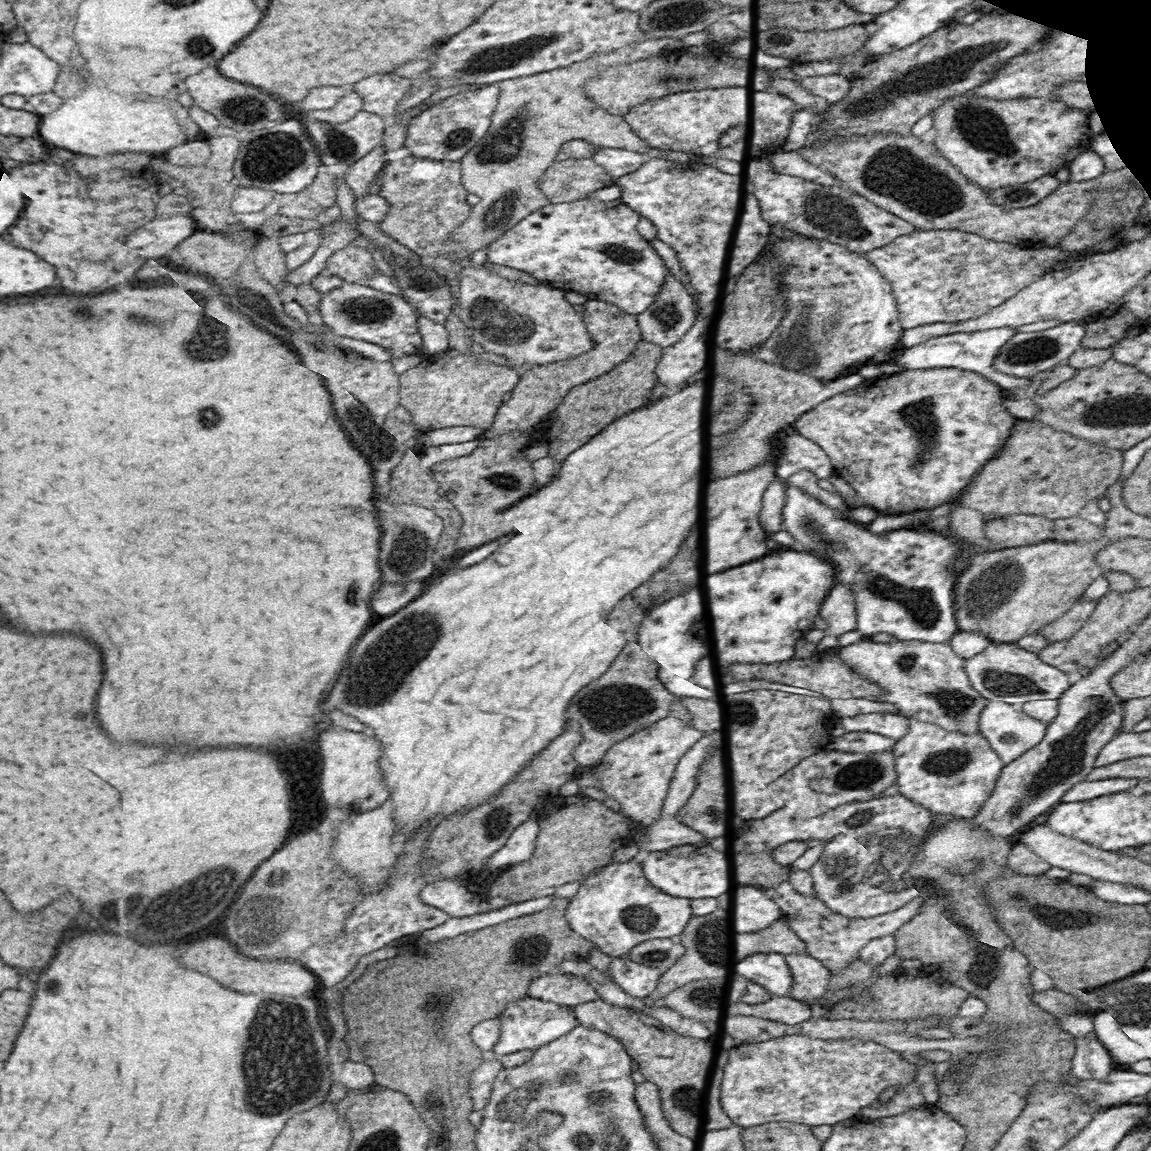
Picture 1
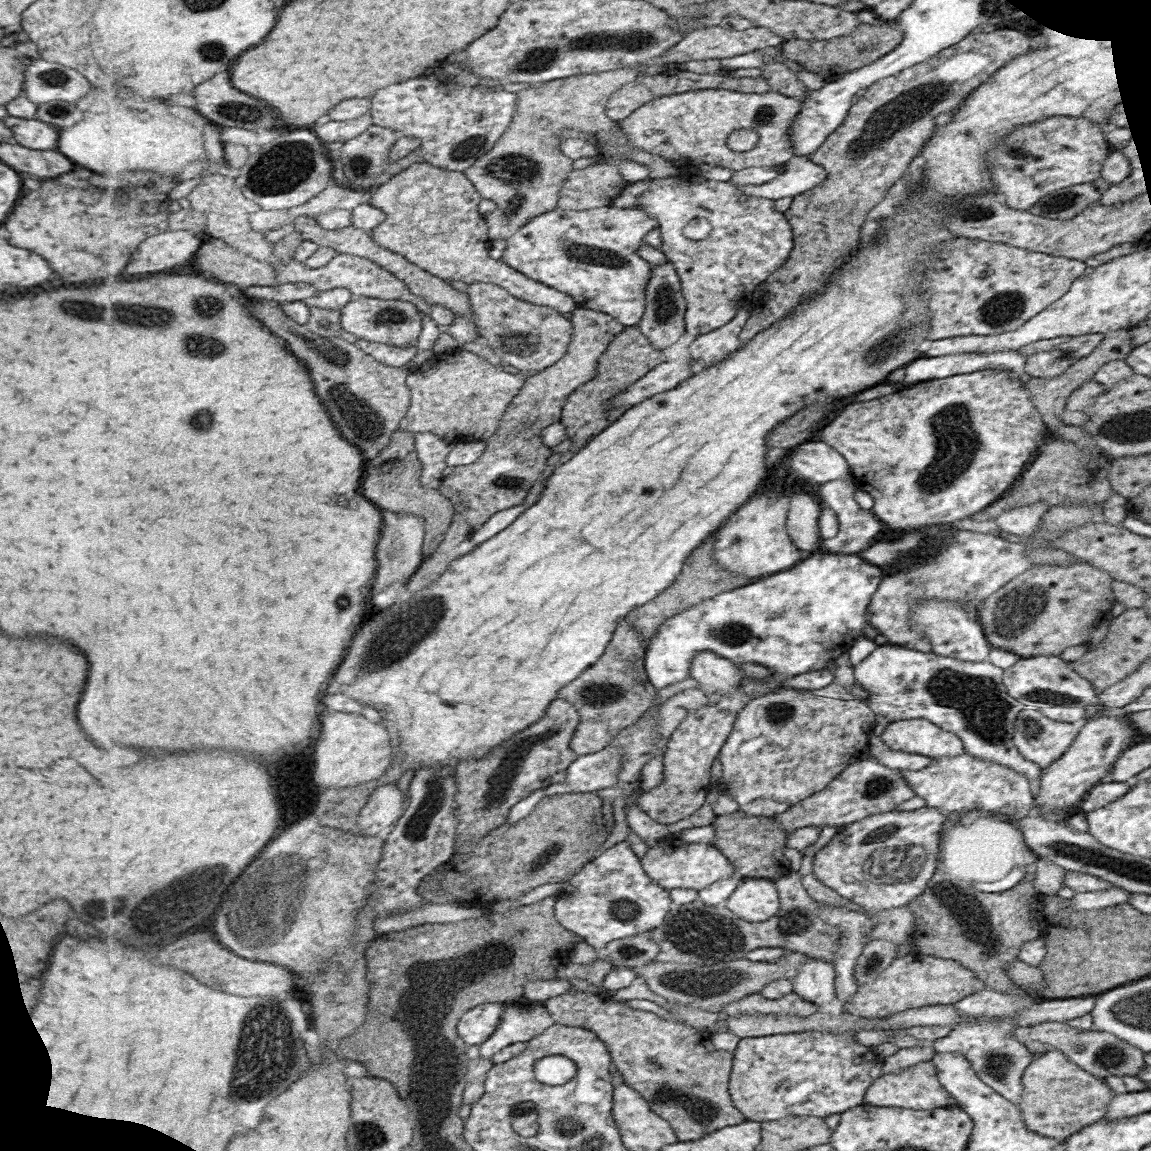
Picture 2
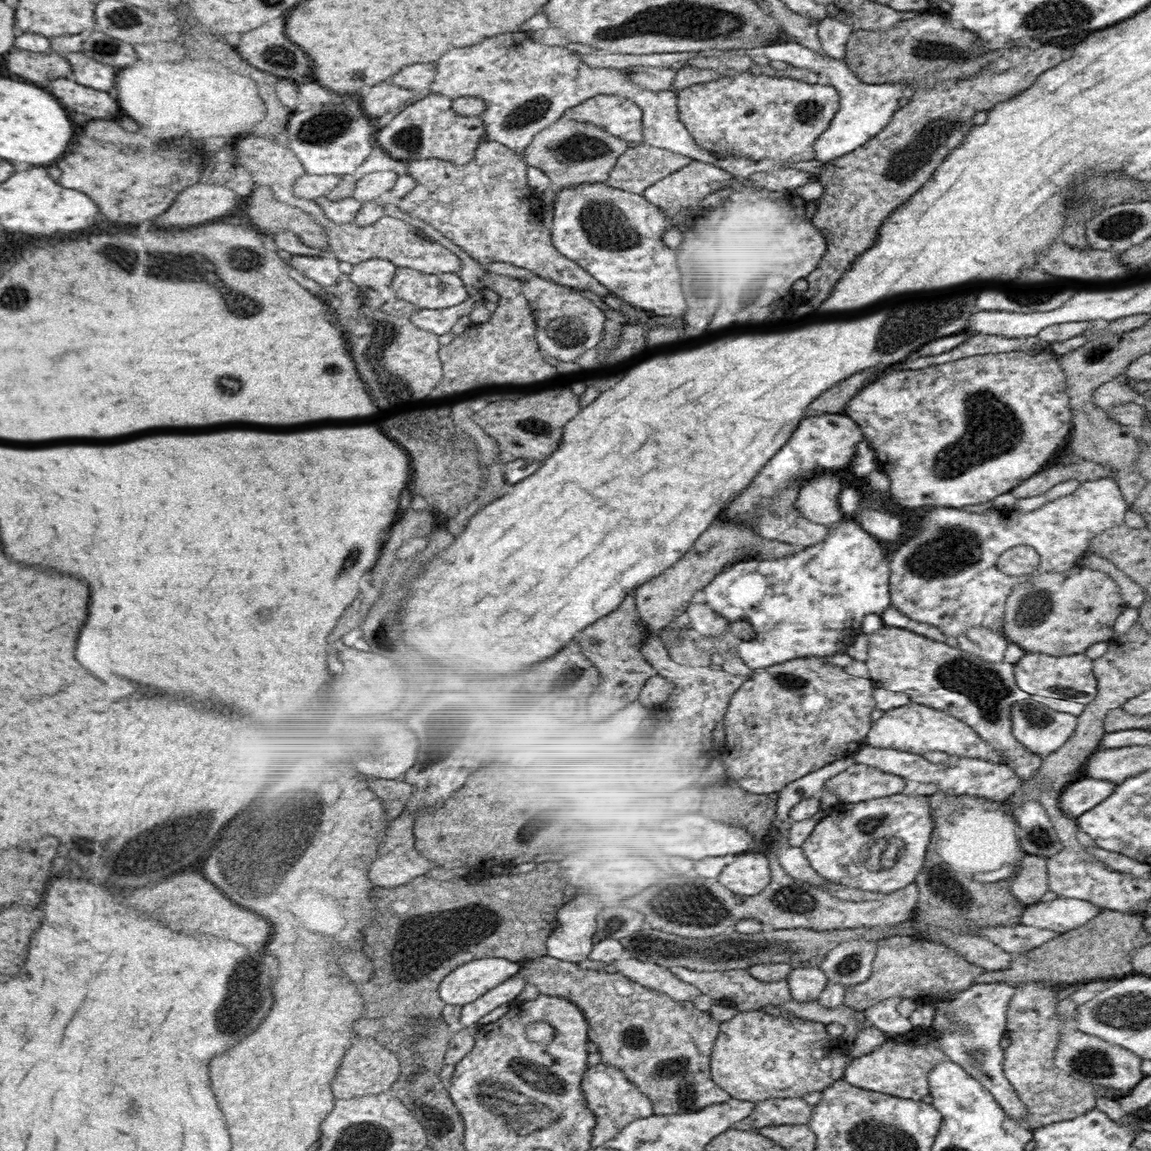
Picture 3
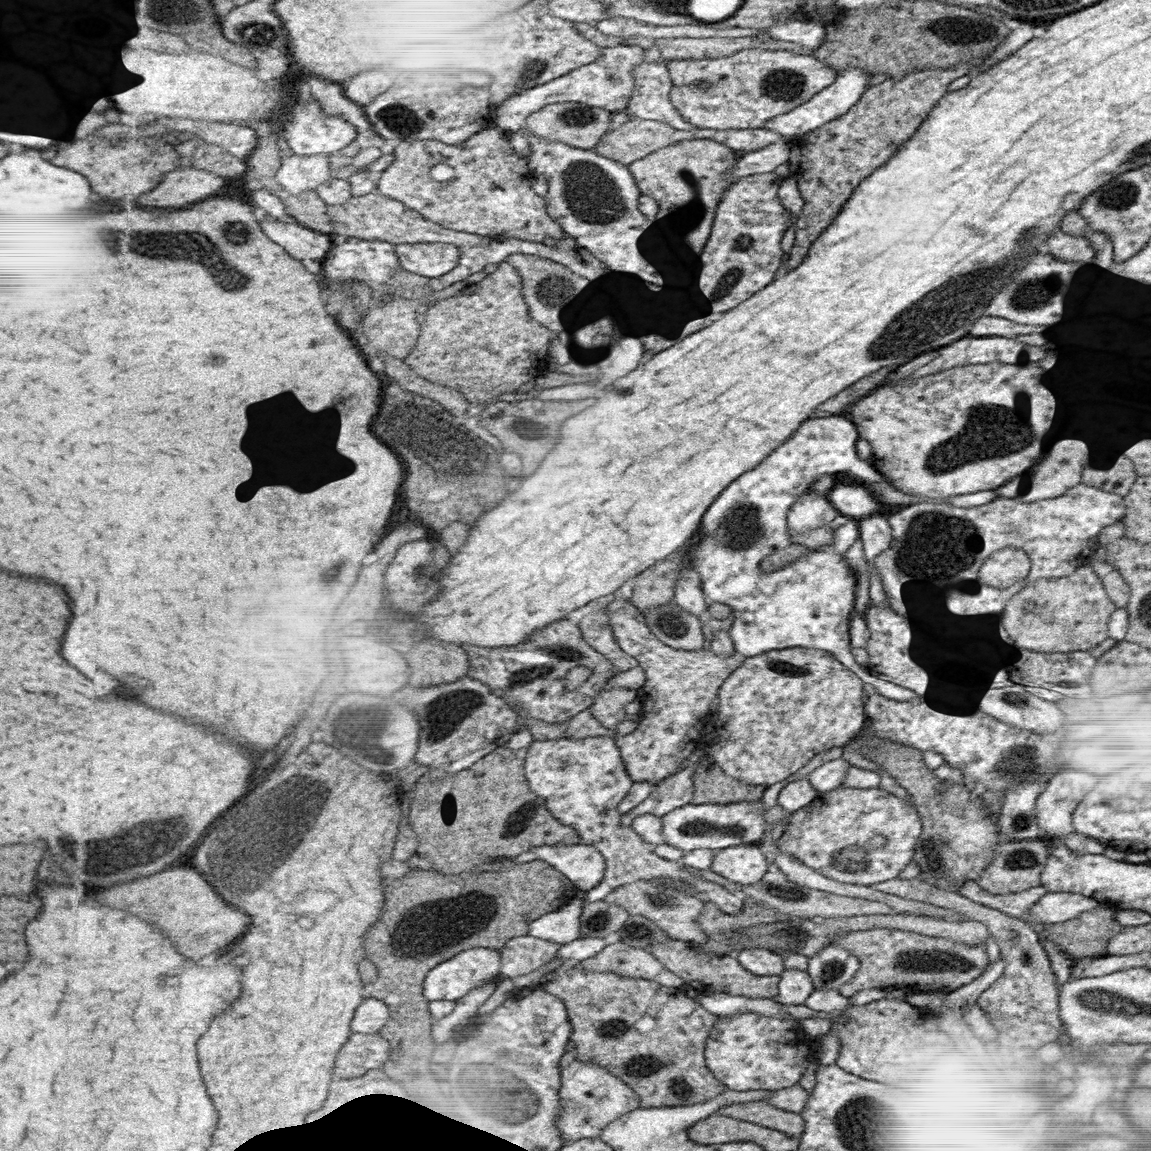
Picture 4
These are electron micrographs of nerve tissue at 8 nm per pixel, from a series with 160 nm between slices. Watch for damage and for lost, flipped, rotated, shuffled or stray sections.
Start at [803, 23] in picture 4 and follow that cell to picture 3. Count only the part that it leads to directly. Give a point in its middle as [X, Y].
[865, 110]

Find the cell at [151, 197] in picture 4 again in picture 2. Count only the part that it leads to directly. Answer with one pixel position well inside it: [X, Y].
[171, 250]

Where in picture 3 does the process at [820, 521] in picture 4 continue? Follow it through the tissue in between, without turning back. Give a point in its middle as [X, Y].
[819, 500]

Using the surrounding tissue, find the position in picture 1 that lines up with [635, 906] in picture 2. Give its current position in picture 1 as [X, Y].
[659, 915]

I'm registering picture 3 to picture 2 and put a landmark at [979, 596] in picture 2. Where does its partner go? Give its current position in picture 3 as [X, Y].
[987, 582]

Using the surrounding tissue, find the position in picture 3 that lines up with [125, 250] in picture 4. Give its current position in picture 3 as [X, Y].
[141, 276]

